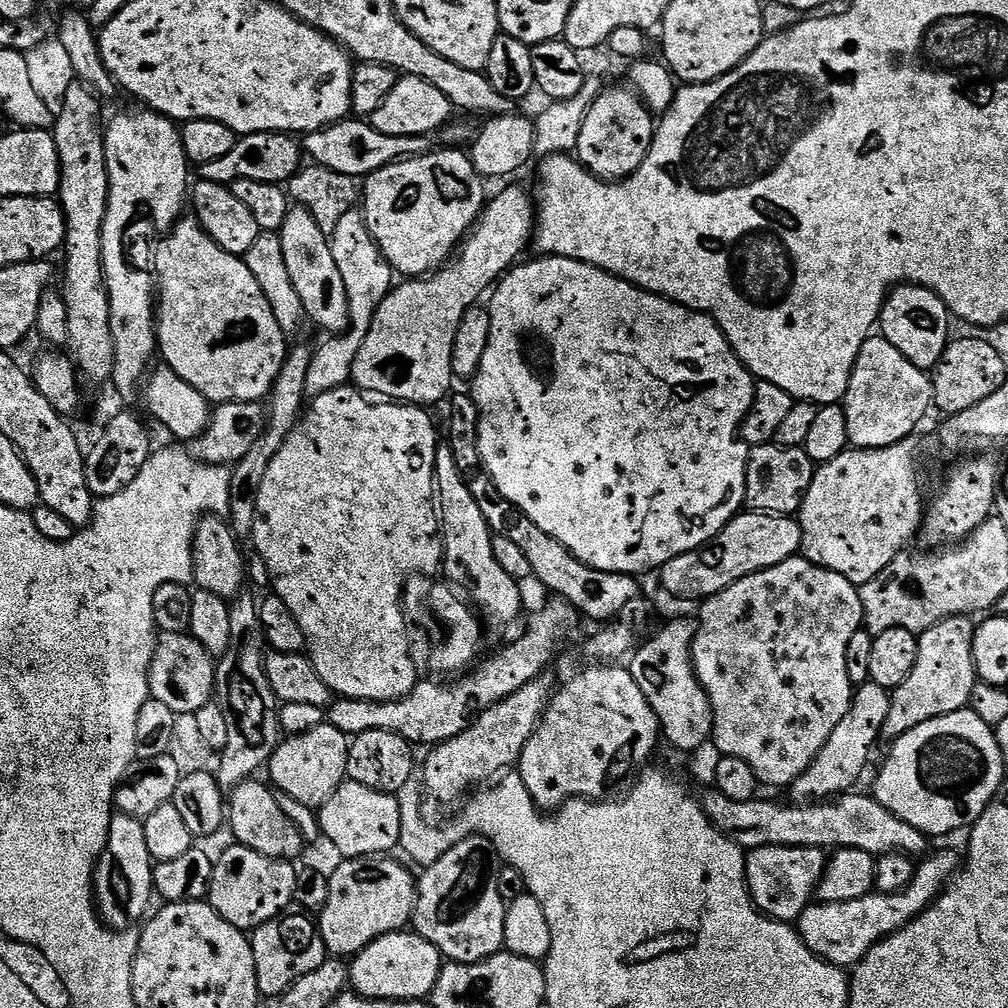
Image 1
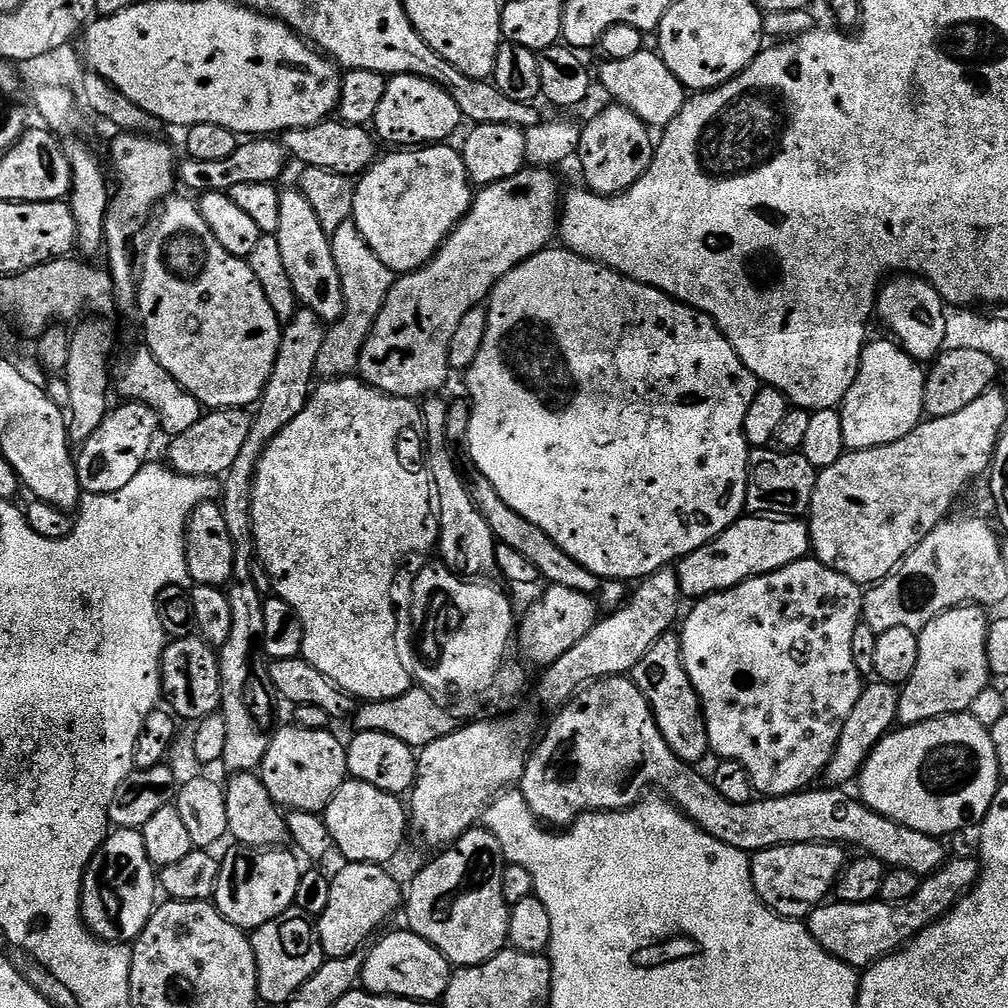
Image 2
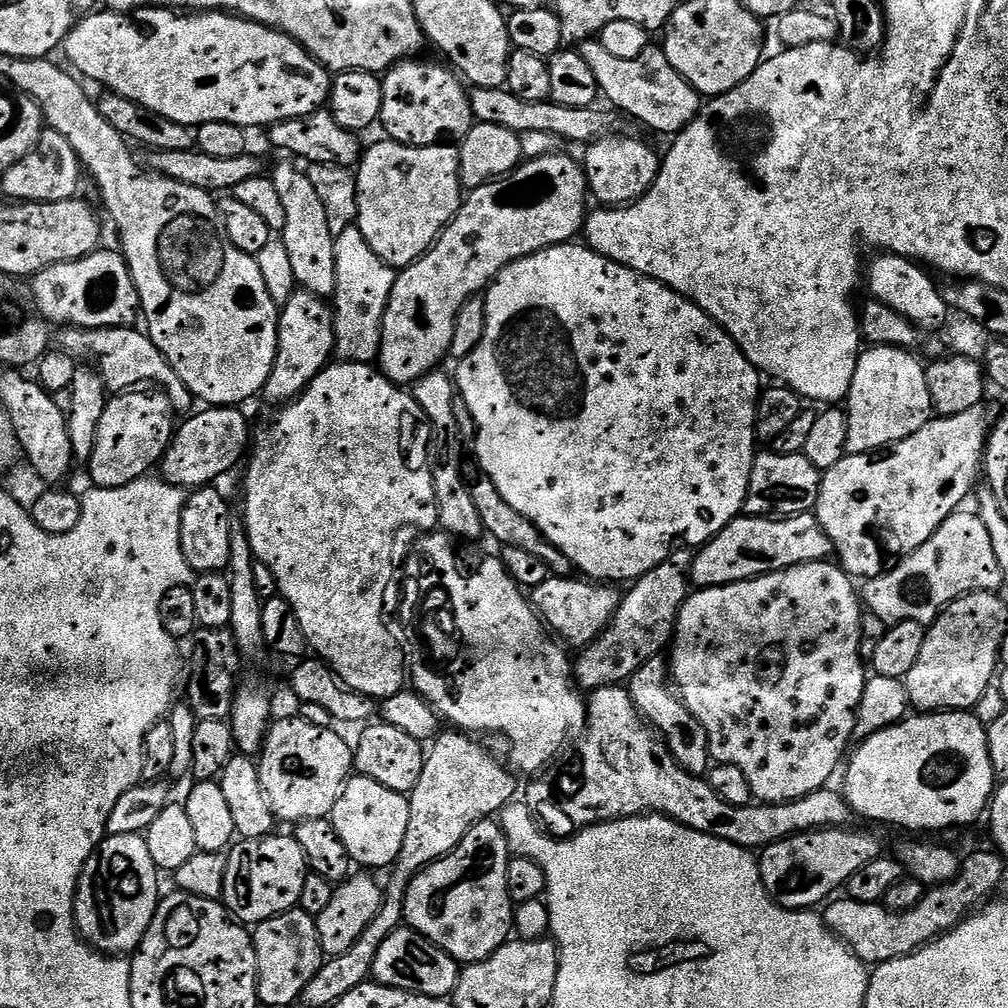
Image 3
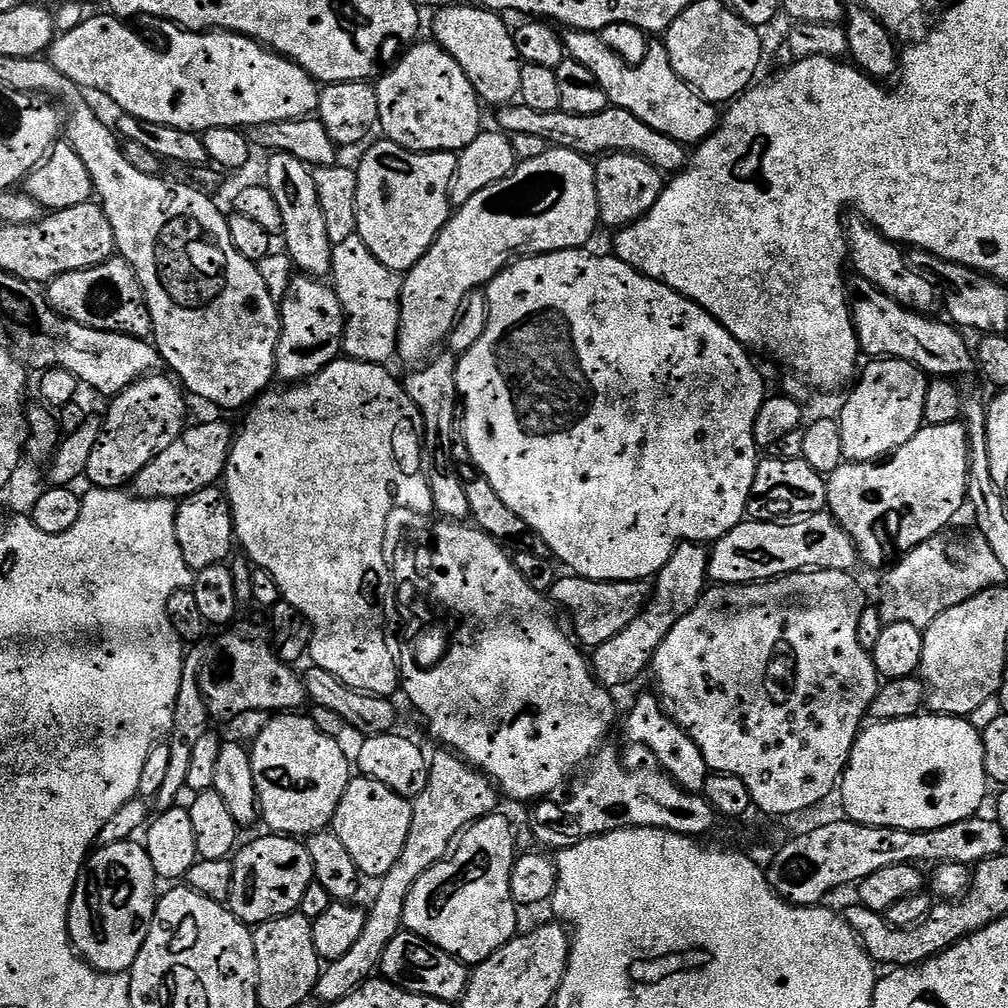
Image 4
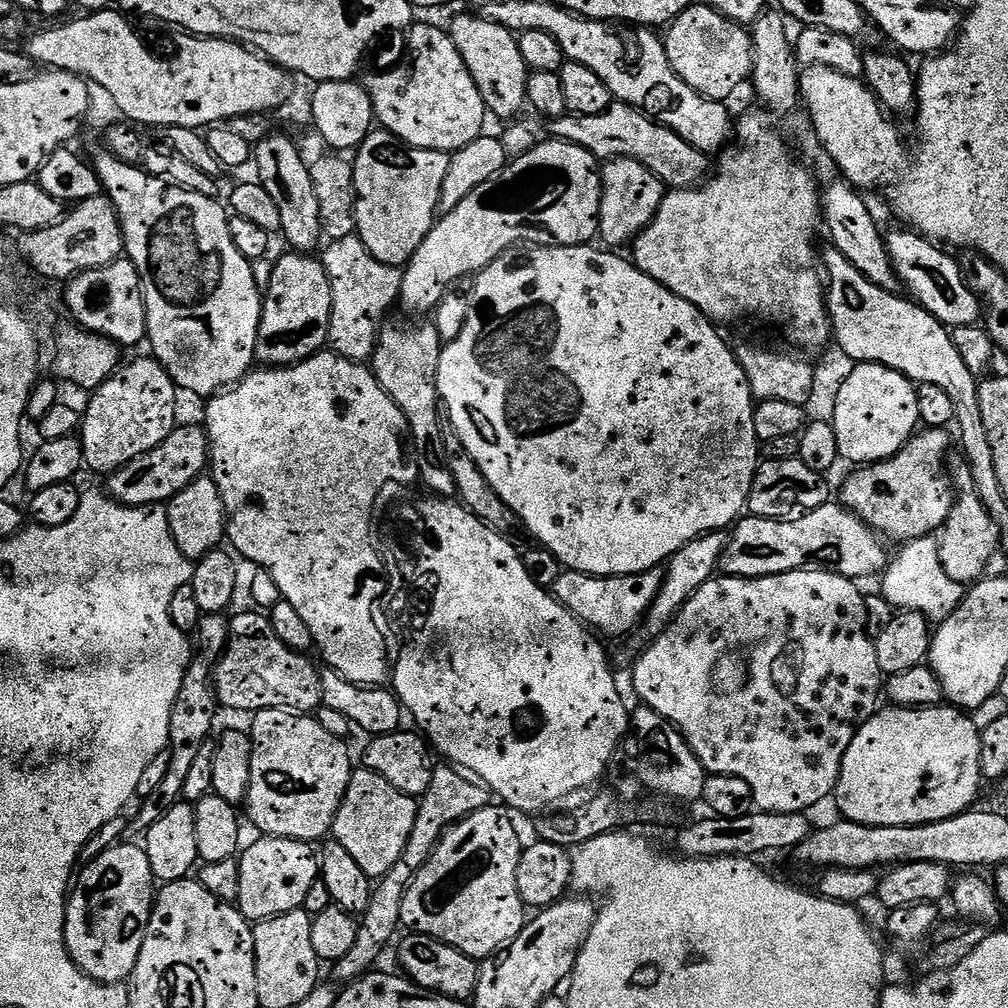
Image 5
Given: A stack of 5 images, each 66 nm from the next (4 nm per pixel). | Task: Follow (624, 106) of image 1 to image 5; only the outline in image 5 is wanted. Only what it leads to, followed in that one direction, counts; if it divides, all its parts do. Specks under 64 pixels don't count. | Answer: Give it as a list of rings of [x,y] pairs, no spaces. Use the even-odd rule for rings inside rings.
[[[630,158],[609,160],[600,169],[600,231],[599,239],[605,240],[605,245],[631,245],[642,230],[650,226],[658,206],[664,201],[666,185],[658,179],[642,162],[634,162]]]

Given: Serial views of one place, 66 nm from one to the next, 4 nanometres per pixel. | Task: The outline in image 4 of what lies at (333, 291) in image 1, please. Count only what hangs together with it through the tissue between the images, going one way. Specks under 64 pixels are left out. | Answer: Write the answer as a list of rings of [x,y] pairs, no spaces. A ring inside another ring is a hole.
[[[285,152],[271,153],[267,159],[268,169],[265,170],[263,179],[270,194],[274,194],[274,202],[278,202],[278,210],[282,210],[282,239],[288,247],[284,247],[286,255],[303,275],[313,278],[327,277],[332,270],[333,245],[326,234],[326,218],[322,218],[318,190],[314,190],[312,168]]]

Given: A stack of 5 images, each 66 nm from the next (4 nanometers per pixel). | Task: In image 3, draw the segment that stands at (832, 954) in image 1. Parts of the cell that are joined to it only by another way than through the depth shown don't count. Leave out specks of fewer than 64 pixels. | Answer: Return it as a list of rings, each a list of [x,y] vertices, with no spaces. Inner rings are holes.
[[[991,851],[972,852],[969,856],[965,855],[960,875],[936,888],[927,889],[922,902],[918,902],[918,906],[910,910],[899,913],[885,908],[883,903],[867,904],[851,898],[833,899],[823,909],[824,925],[863,964],[875,966],[890,962],[894,958],[909,956],[911,952],[917,952],[923,944],[929,944],[937,936],[944,935],[951,928],[957,928],[963,920],[972,915],[974,910],[979,909],[985,901],[997,895],[996,887],[1004,880],[1006,860],[999,851]]]

